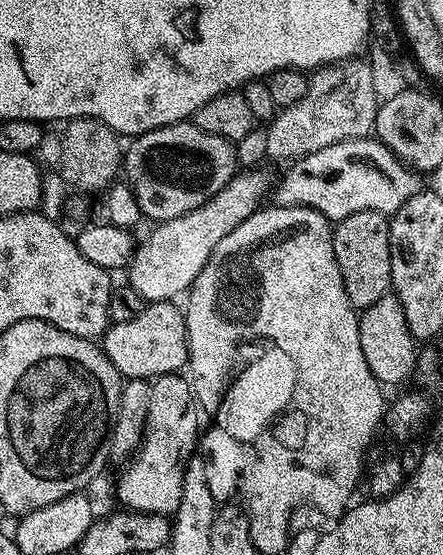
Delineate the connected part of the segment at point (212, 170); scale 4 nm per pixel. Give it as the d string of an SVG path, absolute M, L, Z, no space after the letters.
M178 121L174 125L150 129L146 133L137 134L132 141L134 142L127 144L124 149L124 180L132 187L136 203L140 203L143 218L151 217L151 222L154 223L176 219L176 215L188 215L188 211L196 211L196 207L208 203L208 199L212 199L216 191L223 189L239 168L231 142L220 135L200 131L200 127L190 121Z

